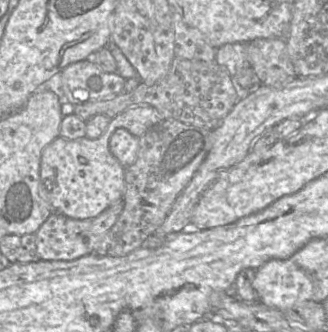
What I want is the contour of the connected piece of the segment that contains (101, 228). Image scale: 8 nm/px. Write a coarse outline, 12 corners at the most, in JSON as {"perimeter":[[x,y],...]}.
{"perimeter":[[117,201],[98,216],[54,211],[35,232],[40,260],[95,254],[117,221]]}

